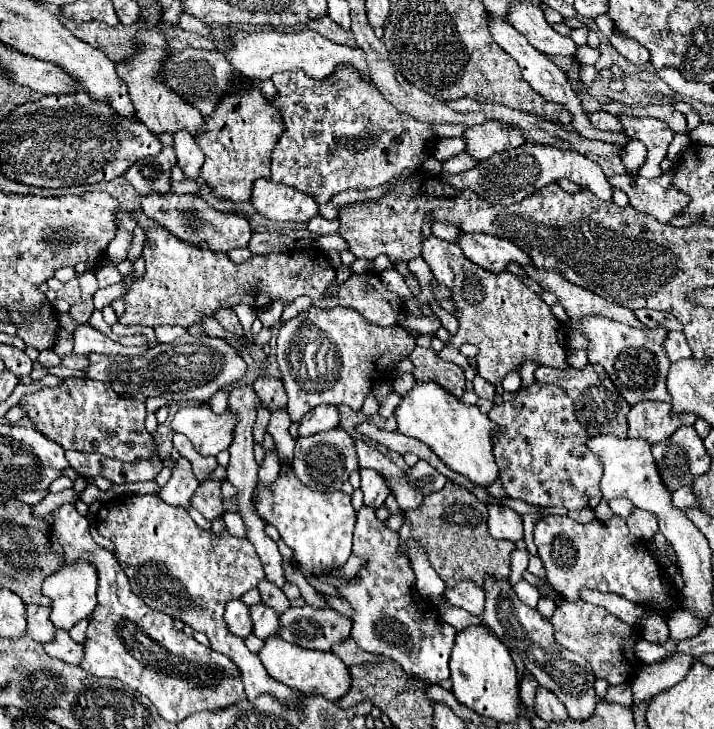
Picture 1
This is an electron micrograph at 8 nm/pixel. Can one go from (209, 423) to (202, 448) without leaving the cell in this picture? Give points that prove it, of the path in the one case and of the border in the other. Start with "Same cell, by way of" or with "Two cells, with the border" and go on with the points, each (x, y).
Same cell, by way of (207, 445)

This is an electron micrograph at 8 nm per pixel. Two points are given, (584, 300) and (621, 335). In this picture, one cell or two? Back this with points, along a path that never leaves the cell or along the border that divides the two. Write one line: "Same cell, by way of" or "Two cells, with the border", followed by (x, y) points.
Two cells, with the border (571, 320), (581, 320), (581, 318), (587, 316), (601, 315), (602, 317), (625, 323), (630, 327), (641, 328), (643, 326)

